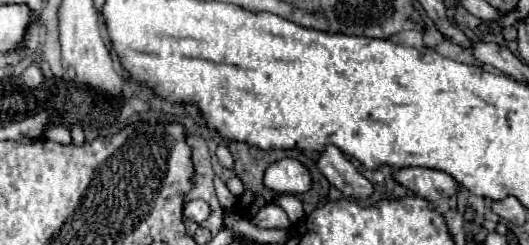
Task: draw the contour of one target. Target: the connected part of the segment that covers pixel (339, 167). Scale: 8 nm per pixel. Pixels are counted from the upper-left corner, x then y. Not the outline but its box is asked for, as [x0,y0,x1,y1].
[316,146,374,200]

